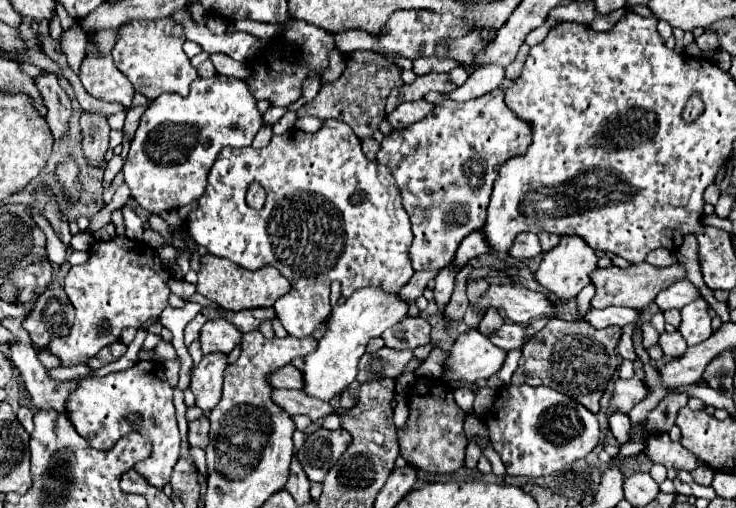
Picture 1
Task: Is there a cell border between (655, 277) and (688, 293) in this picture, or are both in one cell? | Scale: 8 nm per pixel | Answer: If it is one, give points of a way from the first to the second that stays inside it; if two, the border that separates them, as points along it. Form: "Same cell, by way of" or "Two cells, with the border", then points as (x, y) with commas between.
Two cells, with the border (654, 304), (659, 292), (670, 288), (679, 280), (687, 278)

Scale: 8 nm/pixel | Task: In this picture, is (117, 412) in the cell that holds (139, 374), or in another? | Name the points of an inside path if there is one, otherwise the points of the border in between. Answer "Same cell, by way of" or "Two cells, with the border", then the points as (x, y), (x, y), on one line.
Same cell, by way of (127, 397)

